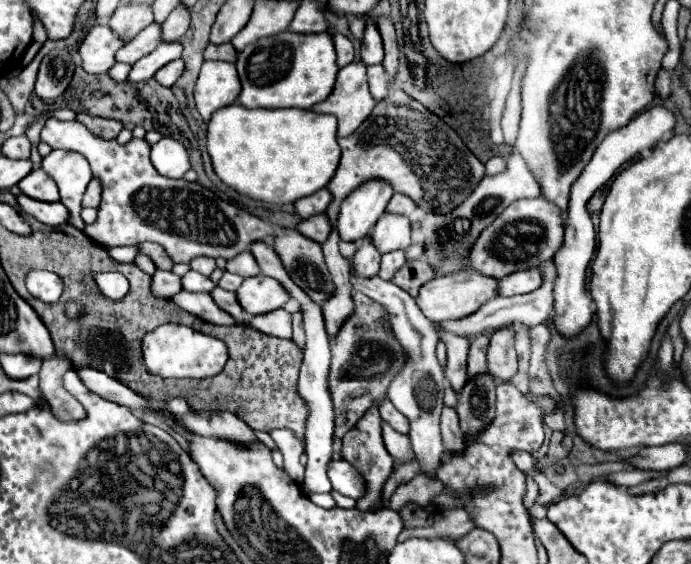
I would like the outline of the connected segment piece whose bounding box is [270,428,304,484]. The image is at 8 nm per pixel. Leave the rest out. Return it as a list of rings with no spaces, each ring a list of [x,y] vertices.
[[[284,428],[270,432],[270,436],[276,440],[282,456],[284,456],[284,468],[286,468],[288,476],[300,484],[304,478],[304,466],[300,464],[300,454],[304,452],[304,448],[302,448],[300,440],[296,440],[296,436],[292,436],[292,432],[288,432]]]

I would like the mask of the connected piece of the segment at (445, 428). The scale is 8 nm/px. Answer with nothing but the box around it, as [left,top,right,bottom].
[440,408,464,454]

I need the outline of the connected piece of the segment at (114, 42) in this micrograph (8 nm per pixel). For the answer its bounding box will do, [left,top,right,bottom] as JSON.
[80,26,124,74]

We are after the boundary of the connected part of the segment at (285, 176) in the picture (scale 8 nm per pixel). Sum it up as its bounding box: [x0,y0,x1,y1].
[208,104,340,204]

